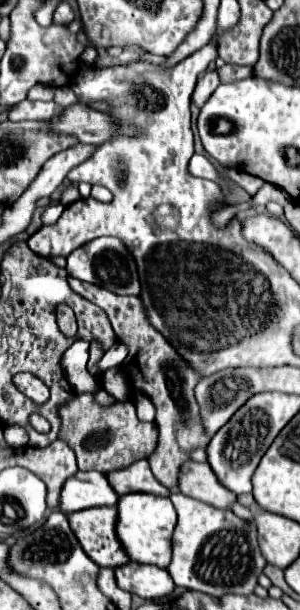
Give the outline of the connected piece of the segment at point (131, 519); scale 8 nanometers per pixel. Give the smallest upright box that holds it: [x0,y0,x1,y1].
[118,494,178,568]

